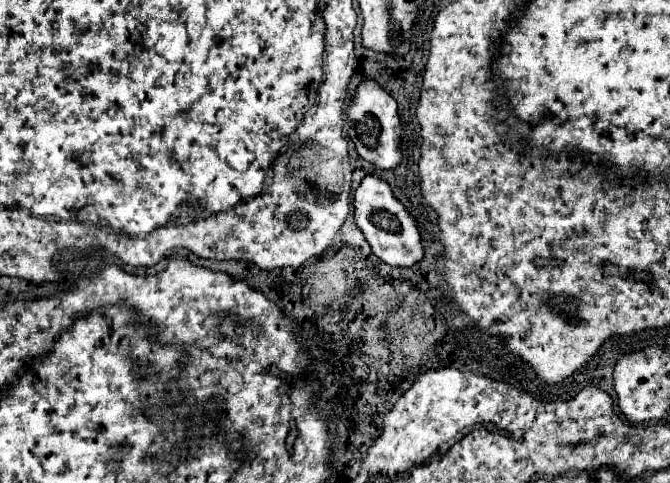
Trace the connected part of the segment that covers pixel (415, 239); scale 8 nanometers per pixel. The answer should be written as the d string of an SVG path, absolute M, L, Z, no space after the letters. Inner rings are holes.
M369 173L363 177L361 185L353 193L353 219L355 225L365 235L365 241L371 245L371 251L387 265L393 267L411 267L423 259L423 245L419 229L407 209L393 197L391 187L381 177Z

